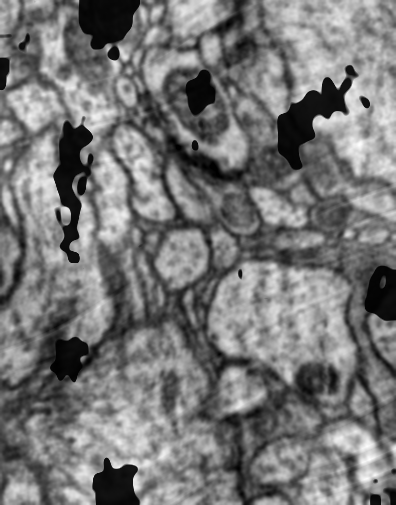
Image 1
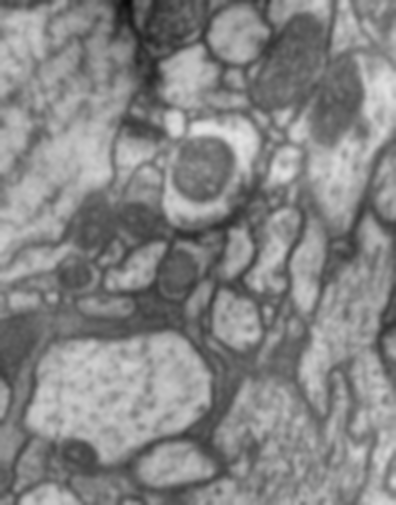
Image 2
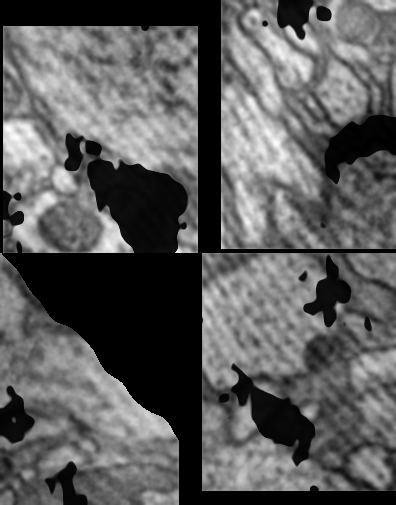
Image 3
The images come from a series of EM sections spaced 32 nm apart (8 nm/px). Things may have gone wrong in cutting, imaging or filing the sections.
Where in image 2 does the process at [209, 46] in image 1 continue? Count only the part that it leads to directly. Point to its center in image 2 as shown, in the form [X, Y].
[175, 121]

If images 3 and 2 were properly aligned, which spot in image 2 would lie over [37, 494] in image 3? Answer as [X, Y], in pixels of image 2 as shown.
[57, 317]

